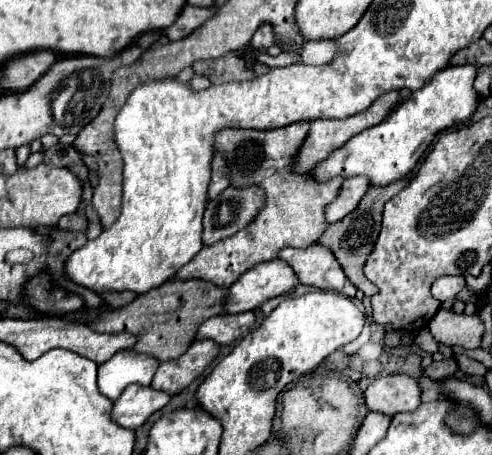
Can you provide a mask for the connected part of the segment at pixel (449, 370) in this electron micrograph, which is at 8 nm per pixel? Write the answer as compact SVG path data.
M449 358L449 360L441 360L441 362L433 362L427 370L423 370L425 376L429 376L431 380L445 380L445 378L451 378L455 376L455 372L459 370L457 366L457 360L455 358Z

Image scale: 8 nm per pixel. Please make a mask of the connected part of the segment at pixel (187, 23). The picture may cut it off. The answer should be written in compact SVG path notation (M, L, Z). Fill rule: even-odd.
M185 6L173 26L165 30L165 36L169 40L181 40L183 36L189 36L195 32L195 28L203 26L211 16L215 16L215 8L195 8L195 6Z

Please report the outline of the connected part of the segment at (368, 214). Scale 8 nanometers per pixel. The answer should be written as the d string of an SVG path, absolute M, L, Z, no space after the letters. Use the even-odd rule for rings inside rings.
M407 178L399 180L399 182L391 182L389 186L371 186L369 192L363 196L363 200L359 202L359 206L349 214L345 216L341 222L335 222L335 224L329 224L329 228L325 230L325 234L321 236L319 244L327 246L333 250L335 258L339 260L339 264L343 266L345 274L349 276L349 280L365 294L365 296L375 296L377 294L377 286L373 282L369 282L363 274L363 264L367 260L367 256L371 254L373 250L373 244L379 236L381 230L381 214L383 214L383 206L387 200L391 200L397 192L401 192L405 186L407 186Z

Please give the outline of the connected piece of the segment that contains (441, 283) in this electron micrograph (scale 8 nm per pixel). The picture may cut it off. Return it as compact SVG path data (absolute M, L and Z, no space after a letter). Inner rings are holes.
M441 276L439 280L433 282L431 294L439 302L445 302L445 300L457 296L463 288L465 288L465 278L463 276Z

